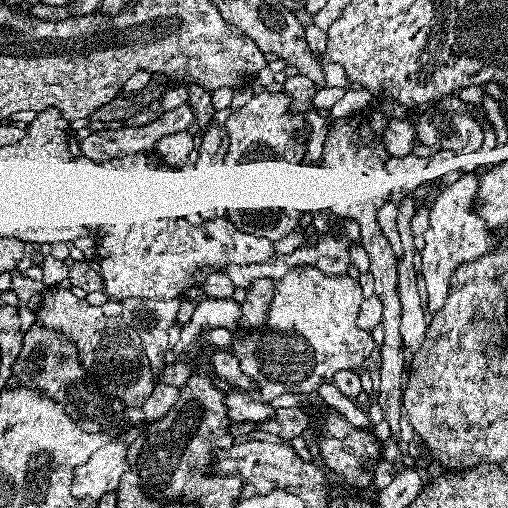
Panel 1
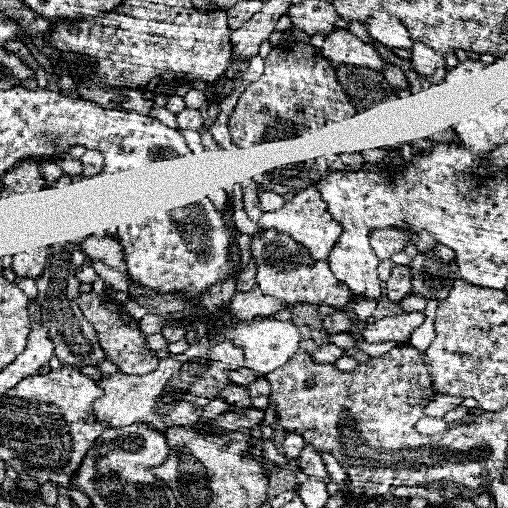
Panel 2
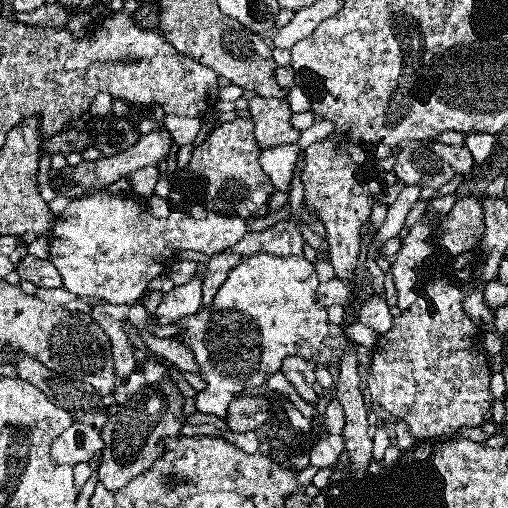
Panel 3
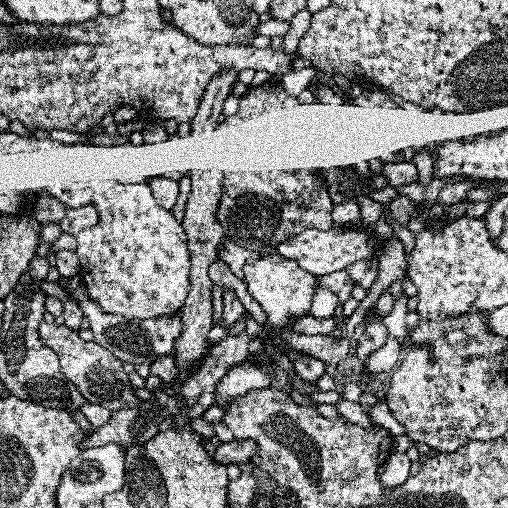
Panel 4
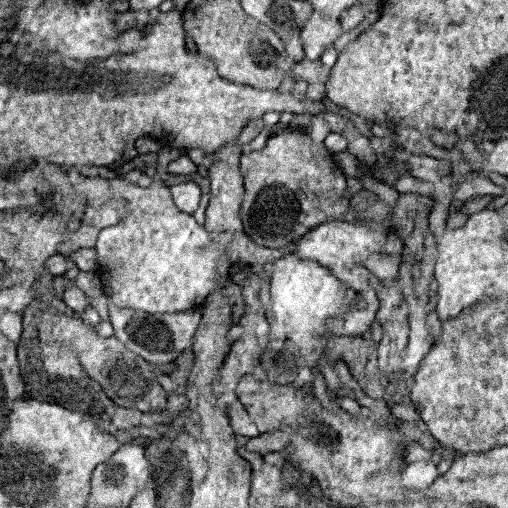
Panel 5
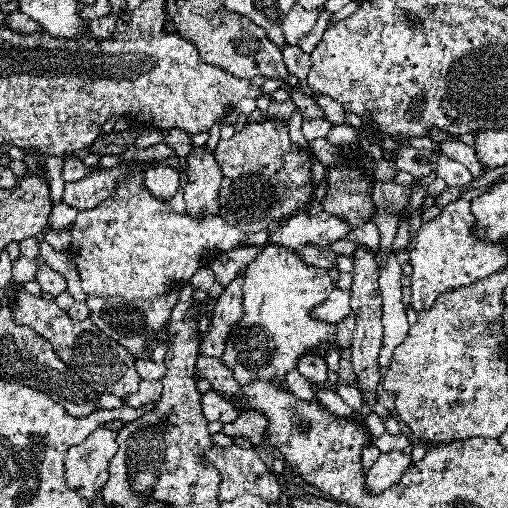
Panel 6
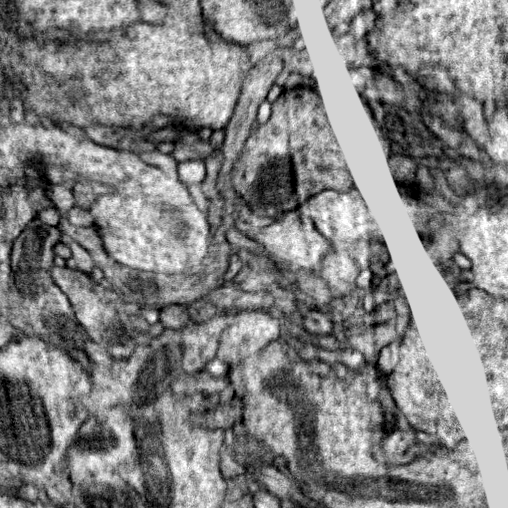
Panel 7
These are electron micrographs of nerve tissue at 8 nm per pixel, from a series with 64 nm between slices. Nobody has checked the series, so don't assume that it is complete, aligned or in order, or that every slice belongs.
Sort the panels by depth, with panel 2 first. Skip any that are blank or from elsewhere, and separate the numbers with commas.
2, 7, 4, 5, 6, 1, 3

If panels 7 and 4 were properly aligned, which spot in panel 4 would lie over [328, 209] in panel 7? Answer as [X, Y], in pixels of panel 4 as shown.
[311, 246]

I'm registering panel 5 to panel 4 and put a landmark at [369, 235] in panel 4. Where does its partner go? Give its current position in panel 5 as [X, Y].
[388, 226]

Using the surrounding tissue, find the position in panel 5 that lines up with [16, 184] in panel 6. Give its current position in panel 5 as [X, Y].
[39, 202]

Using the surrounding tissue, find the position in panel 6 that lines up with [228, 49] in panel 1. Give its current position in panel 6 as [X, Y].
[204, 87]

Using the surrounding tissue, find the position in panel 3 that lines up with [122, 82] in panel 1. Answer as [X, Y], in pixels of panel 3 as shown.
[87, 108]

